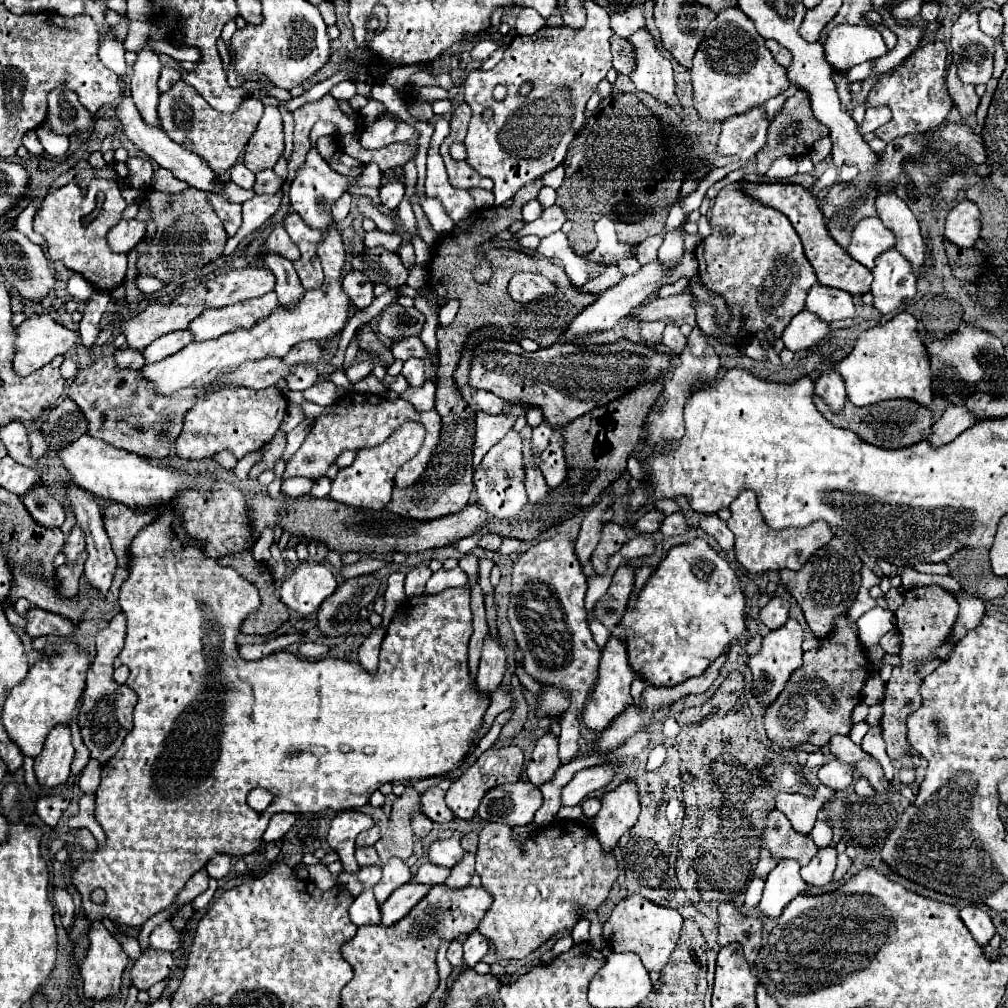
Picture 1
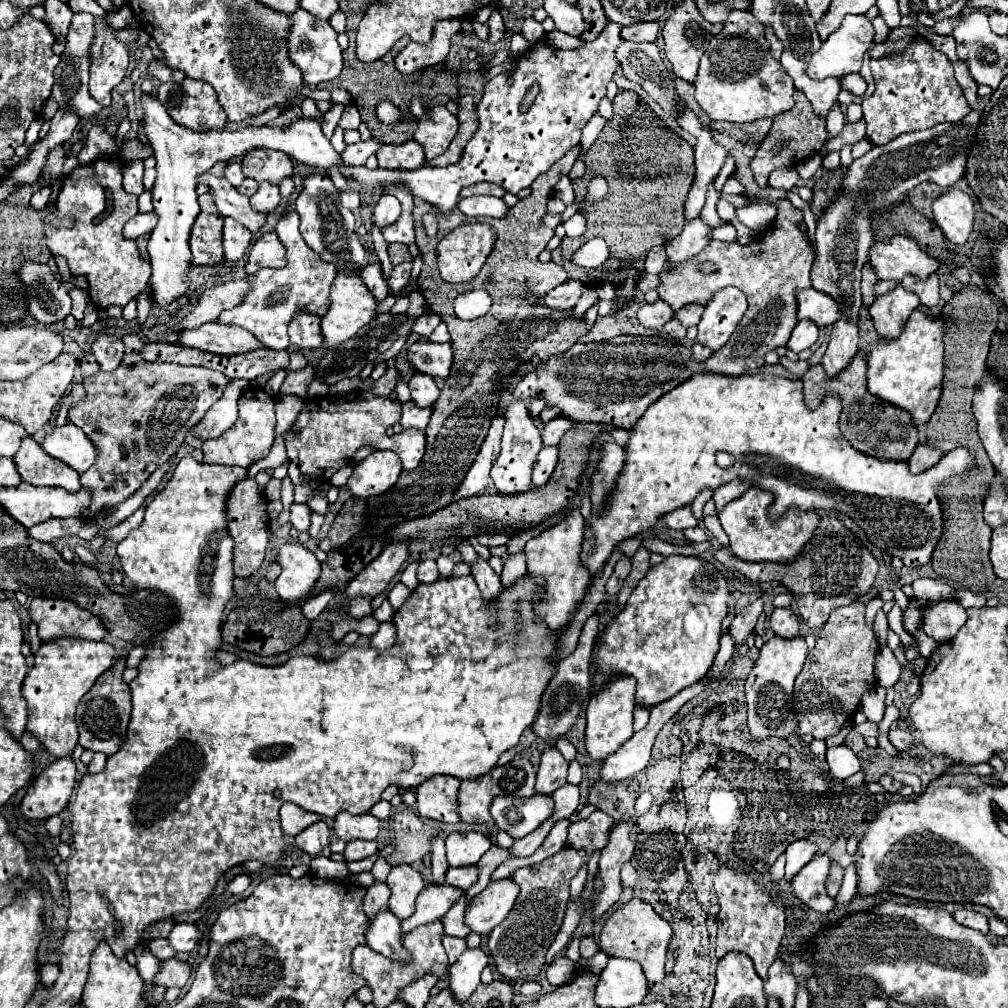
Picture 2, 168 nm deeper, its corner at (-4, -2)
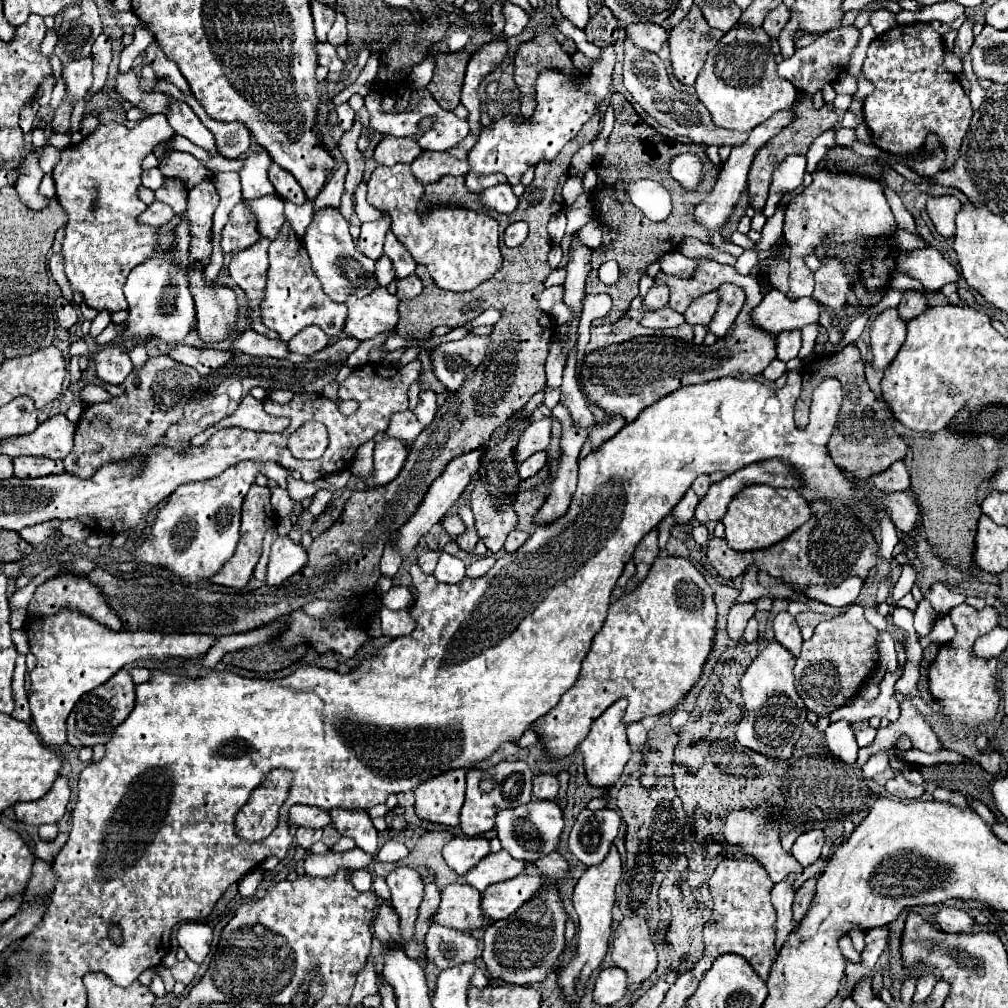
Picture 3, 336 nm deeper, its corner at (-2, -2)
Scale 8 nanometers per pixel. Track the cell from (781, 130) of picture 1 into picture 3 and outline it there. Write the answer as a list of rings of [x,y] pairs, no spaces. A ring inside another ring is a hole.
[[[800,95],[796,97],[796,107],[794,107],[794,121],[784,127],[780,133],[776,133],[768,143],[764,143],[754,161],[752,161],[752,167],[750,167],[750,173],[748,173],[748,193],[750,193],[750,203],[756,211],[760,211],[766,203],[766,195],[768,195],[768,189],[770,189],[770,183],[772,183],[772,173],[774,169],[780,165],[780,161],[792,153],[796,155],[806,155],[808,147],[812,145],[812,141],[822,135],[828,127],[834,127],[838,123],[838,113],[828,107],[826,103],[822,107],[816,107],[814,105],[814,95]]]

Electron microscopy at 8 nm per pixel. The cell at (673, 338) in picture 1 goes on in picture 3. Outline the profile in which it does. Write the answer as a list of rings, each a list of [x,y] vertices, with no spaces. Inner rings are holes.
[[[660,309],[660,311],[644,311],[644,317],[640,321],[644,327],[650,329],[670,329],[680,327],[684,323],[684,317],[680,313],[672,313],[672,309]]]

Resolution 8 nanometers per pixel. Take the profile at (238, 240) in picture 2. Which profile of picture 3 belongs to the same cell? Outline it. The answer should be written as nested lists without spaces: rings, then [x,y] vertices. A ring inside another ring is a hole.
[[[236,205],[230,213],[230,219],[220,235],[220,247],[224,255],[232,255],[254,245],[260,239],[256,231],[256,223],[252,223],[252,215],[244,211],[244,205]]]

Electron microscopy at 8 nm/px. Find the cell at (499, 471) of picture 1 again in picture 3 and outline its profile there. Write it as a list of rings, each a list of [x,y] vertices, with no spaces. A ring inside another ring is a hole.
[[[530,417],[520,439],[518,445],[514,449],[514,463],[520,465],[522,461],[526,461],[532,453],[536,451],[544,451],[550,443],[550,419],[534,419]]]

